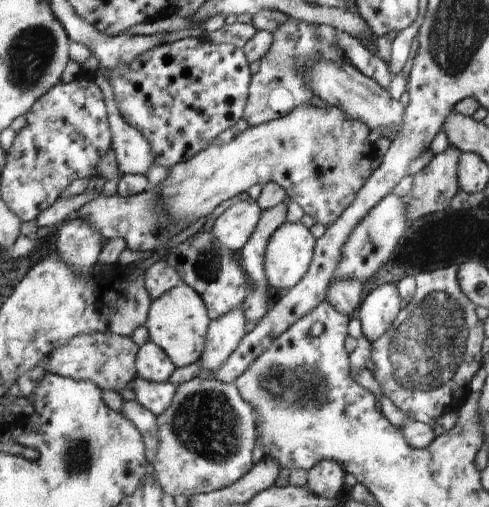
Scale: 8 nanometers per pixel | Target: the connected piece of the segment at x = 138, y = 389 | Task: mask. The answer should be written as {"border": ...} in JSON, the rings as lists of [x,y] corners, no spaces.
{"border":[[[138,377],[133,381],[135,399],[156,416],[161,415],[175,398],[177,386],[168,381],[155,383]]]}

